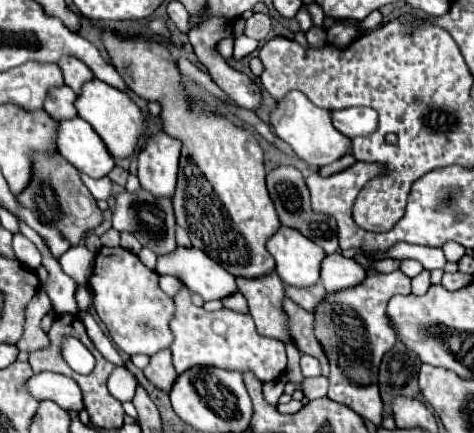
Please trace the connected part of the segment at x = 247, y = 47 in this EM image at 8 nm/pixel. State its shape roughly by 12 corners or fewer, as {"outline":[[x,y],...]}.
{"outline":[[243,20],[235,22],[233,58],[249,56],[257,50],[257,40],[243,34]]}

